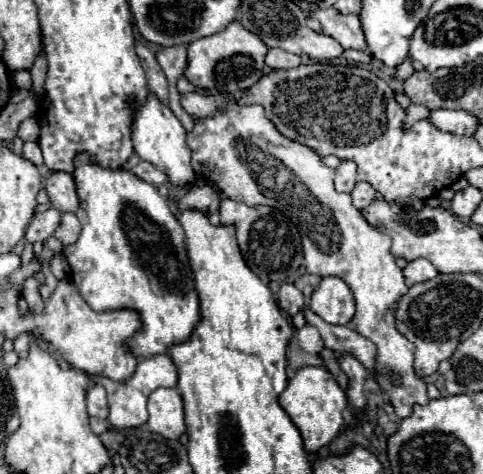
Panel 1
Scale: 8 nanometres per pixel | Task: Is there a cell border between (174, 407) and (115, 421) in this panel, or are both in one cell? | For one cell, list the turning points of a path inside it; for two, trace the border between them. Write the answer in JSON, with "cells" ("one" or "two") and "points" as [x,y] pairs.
{"cells":"two","points":[[146,425],[149,419],[149,413],[147,412],[148,397],[154,391],[156,391],[156,389],[170,388],[176,386]]}

